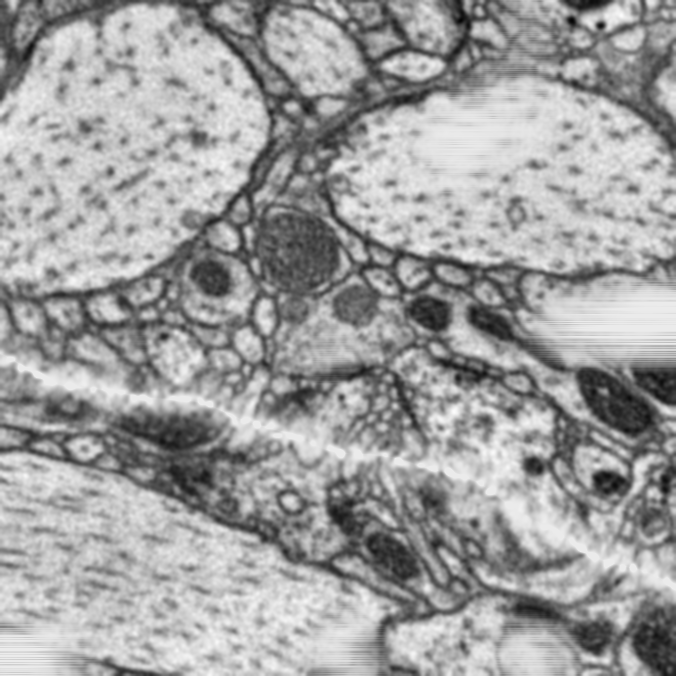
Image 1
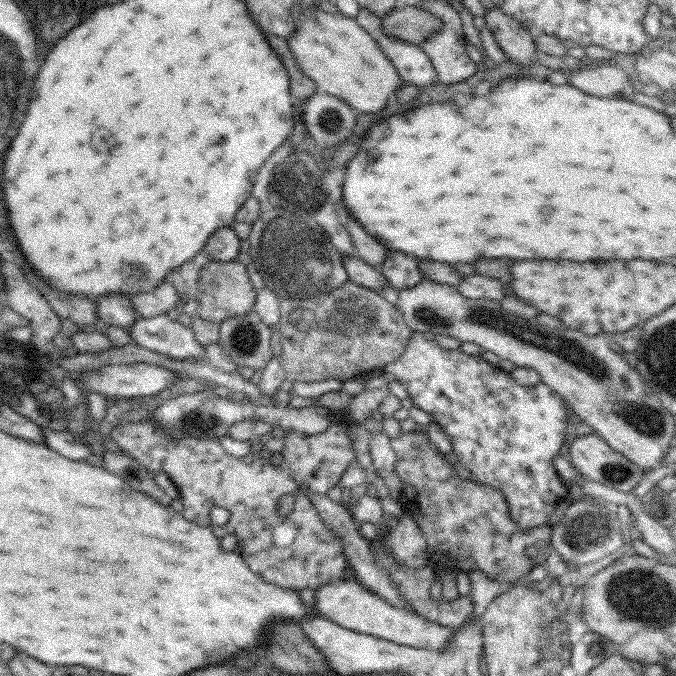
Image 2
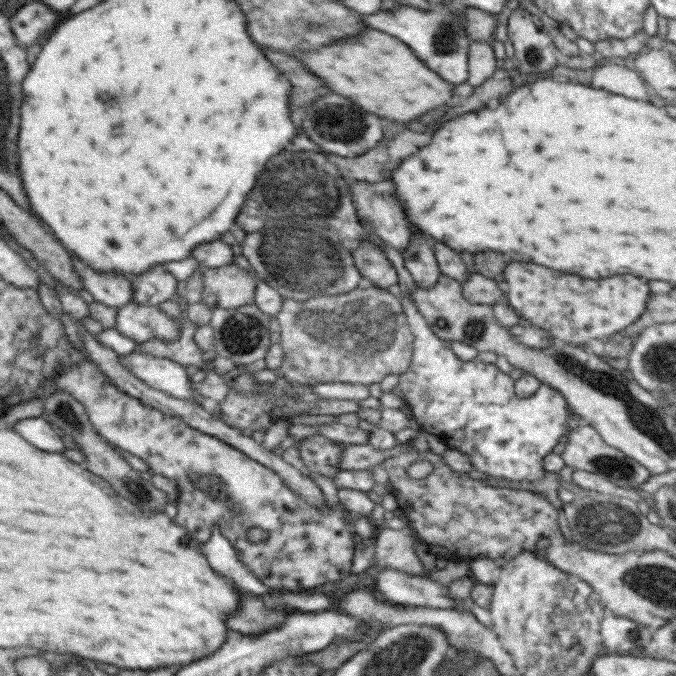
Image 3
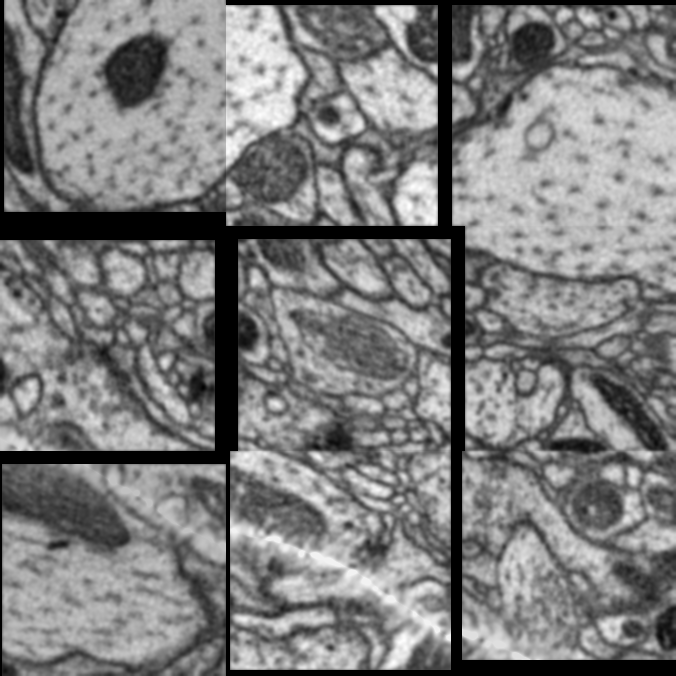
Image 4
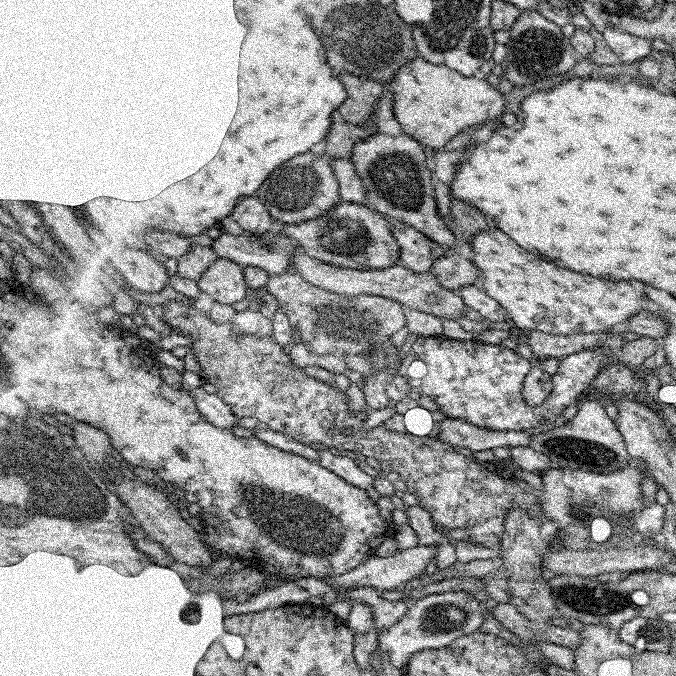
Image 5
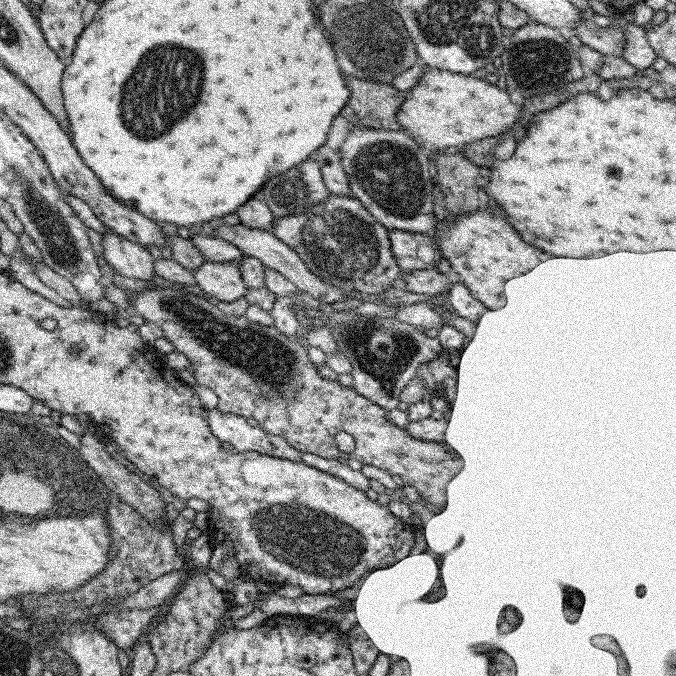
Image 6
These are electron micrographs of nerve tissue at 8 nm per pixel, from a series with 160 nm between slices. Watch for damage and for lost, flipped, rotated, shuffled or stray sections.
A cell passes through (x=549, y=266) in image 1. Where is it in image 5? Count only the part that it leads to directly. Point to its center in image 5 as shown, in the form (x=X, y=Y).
(x=610, y=181)

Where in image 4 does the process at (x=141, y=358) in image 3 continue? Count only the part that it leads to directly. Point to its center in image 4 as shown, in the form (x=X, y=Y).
(x=147, y=362)

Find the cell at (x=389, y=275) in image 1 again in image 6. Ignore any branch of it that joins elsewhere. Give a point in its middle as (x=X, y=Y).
(x=341, y=242)

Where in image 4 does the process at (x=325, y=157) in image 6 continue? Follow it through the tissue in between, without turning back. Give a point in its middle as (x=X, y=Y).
(x=335, y=202)

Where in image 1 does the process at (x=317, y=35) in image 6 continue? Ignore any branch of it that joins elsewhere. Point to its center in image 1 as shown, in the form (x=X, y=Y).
(x=126, y=127)

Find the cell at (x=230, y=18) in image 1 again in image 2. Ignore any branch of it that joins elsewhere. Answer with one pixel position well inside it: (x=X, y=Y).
(x=270, y=5)

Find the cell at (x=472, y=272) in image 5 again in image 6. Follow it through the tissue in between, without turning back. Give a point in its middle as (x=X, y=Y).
(x=432, y=283)

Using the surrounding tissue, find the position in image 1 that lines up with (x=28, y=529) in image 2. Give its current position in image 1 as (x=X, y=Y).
(x=28, y=526)

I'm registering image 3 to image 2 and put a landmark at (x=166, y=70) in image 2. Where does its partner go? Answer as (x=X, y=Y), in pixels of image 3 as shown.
(x=140, y=77)

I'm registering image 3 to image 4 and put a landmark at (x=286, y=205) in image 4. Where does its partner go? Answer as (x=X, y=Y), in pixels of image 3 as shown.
(x=320, y=221)

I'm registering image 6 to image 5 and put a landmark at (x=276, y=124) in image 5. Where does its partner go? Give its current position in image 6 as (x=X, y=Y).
(x=275, y=123)

